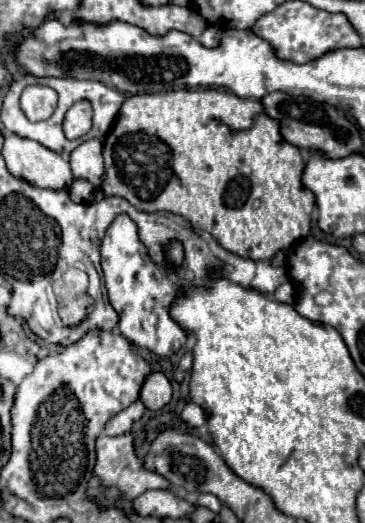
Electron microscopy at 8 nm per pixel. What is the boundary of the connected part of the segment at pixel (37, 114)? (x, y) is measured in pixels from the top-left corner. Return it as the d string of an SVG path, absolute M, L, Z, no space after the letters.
M32 85L26 87L26 107L30 107L30 119L32 121L44 121L48 119L56 109L56 91L44 85Z

